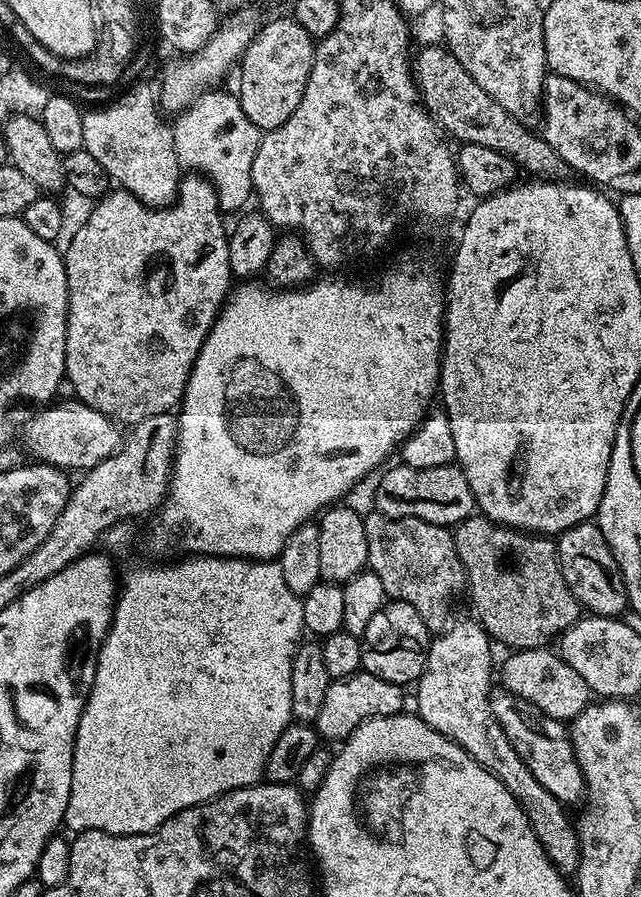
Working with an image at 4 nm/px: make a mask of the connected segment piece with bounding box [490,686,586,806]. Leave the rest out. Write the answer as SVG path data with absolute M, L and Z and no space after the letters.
M503 686L493 687L490 706L498 726L502 726L502 734L506 734L506 738L510 738L510 746L518 750L518 758L530 766L530 774L534 774L534 778L538 778L538 782L542 782L542 786L546 786L546 790L550 790L561 804L579 805L586 796L584 775L572 749L569 729L561 721L544 716L533 704L506 691Z

